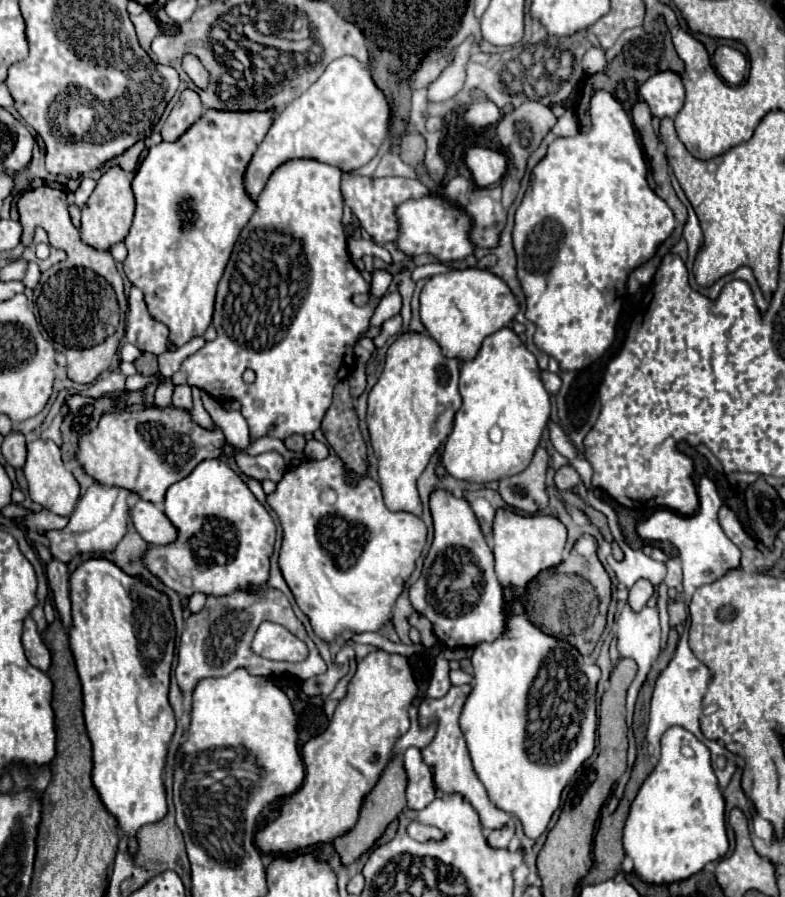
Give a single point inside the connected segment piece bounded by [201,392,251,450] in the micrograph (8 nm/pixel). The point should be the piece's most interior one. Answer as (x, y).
(233, 425)

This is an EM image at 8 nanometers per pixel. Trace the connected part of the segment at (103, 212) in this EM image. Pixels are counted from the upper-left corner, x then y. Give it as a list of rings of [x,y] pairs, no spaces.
[[[117,164],[101,174],[101,178],[97,180],[97,188],[89,196],[85,208],[81,210],[81,238],[85,244],[109,250],[115,242],[125,240],[135,210],[135,198],[131,192],[131,180],[134,175],[135,173],[125,172]]]

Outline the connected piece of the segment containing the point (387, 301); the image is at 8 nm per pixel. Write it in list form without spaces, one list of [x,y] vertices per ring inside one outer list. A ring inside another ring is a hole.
[[[397,292],[383,296],[381,302],[379,302],[379,306],[375,308],[375,314],[373,314],[373,318],[371,318],[371,326],[373,326],[373,328],[375,328],[375,326],[381,326],[387,318],[397,316],[399,310],[401,310],[401,296],[399,296]]]

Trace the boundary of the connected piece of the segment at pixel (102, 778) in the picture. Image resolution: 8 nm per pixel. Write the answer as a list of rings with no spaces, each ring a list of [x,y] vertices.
[[[87,558],[69,576],[71,628],[69,644],[81,678],[83,715],[93,744],[93,786],[105,808],[117,818],[125,832],[129,852],[137,852],[135,832],[143,824],[161,820],[167,814],[161,774],[167,746],[175,732],[175,714],[169,706],[169,672],[175,654],[175,620],[167,594],[149,586],[141,576],[125,574],[113,560]]]

